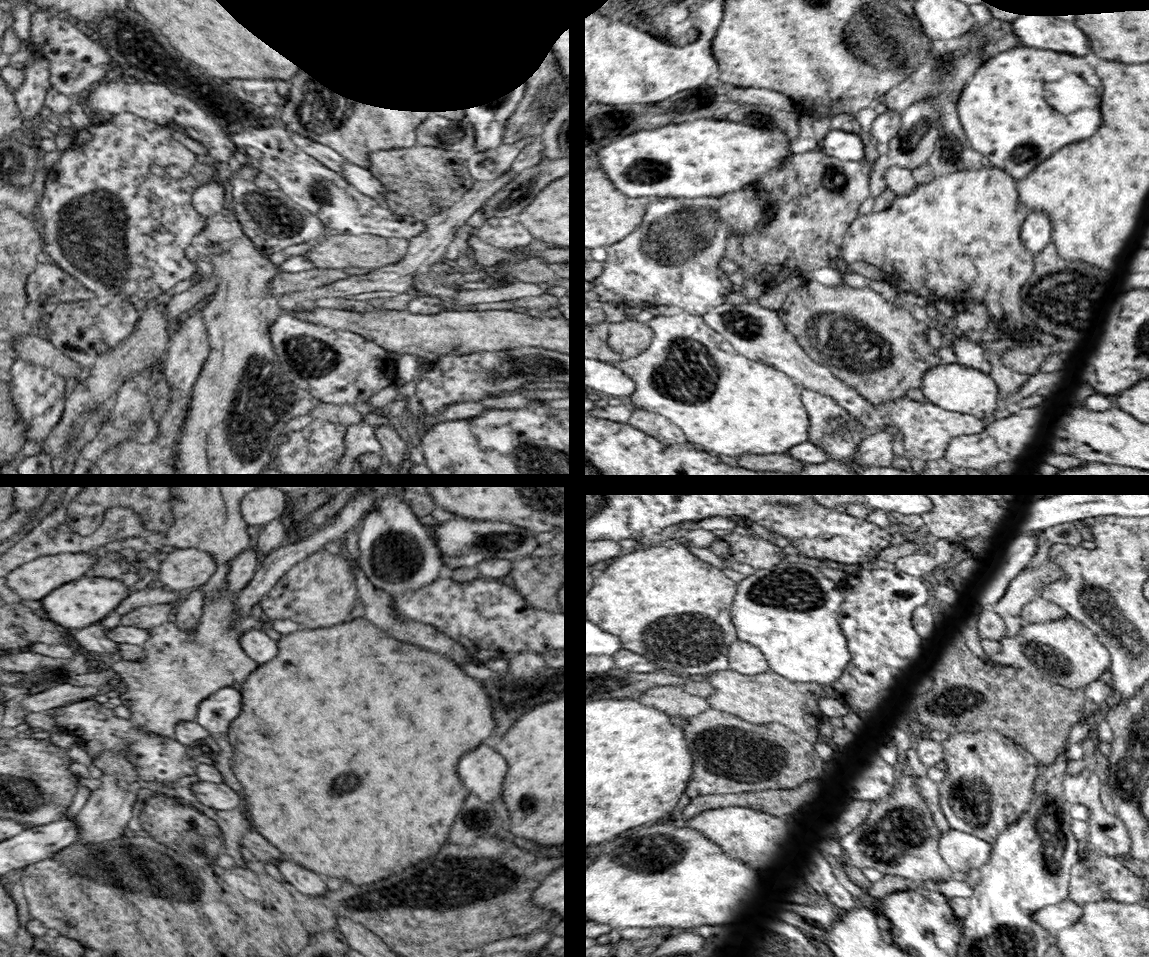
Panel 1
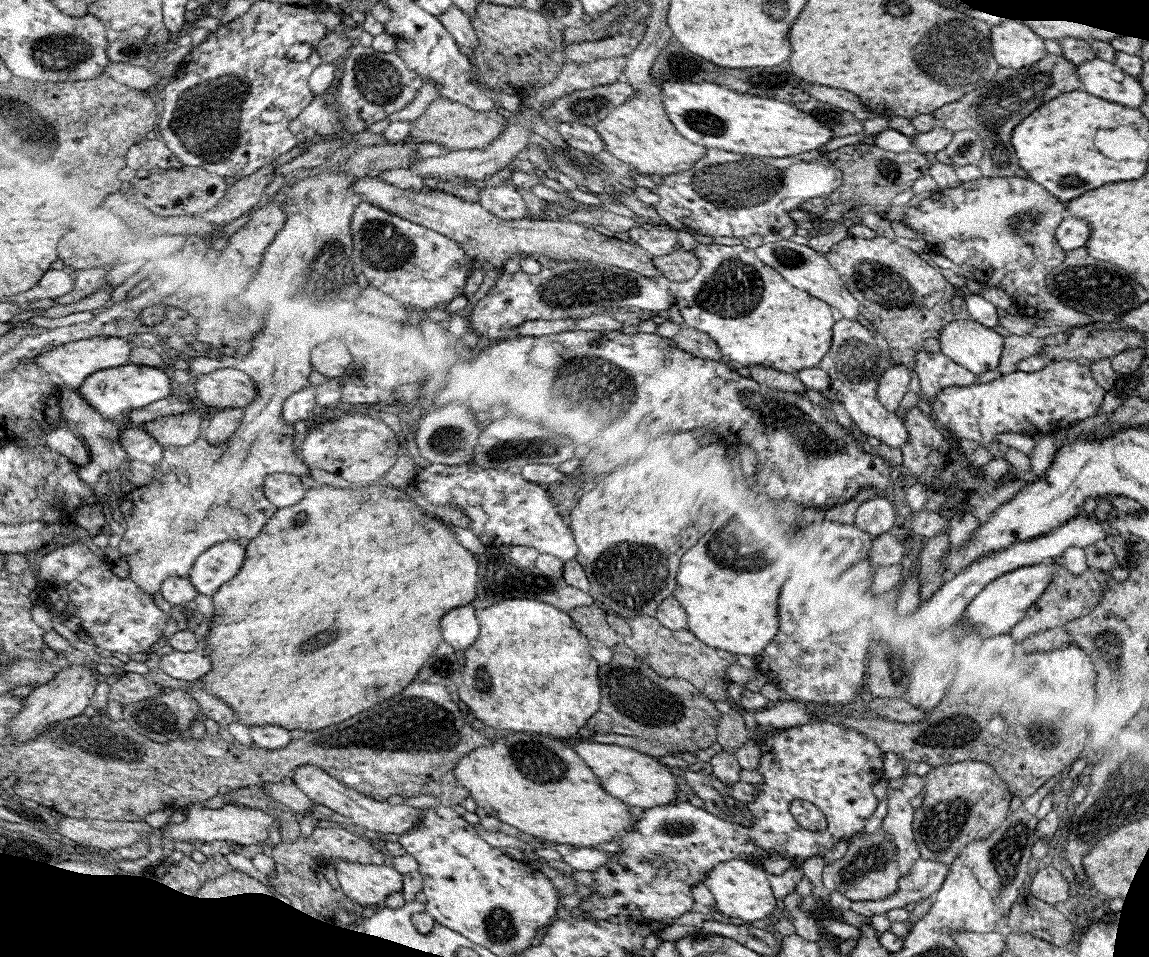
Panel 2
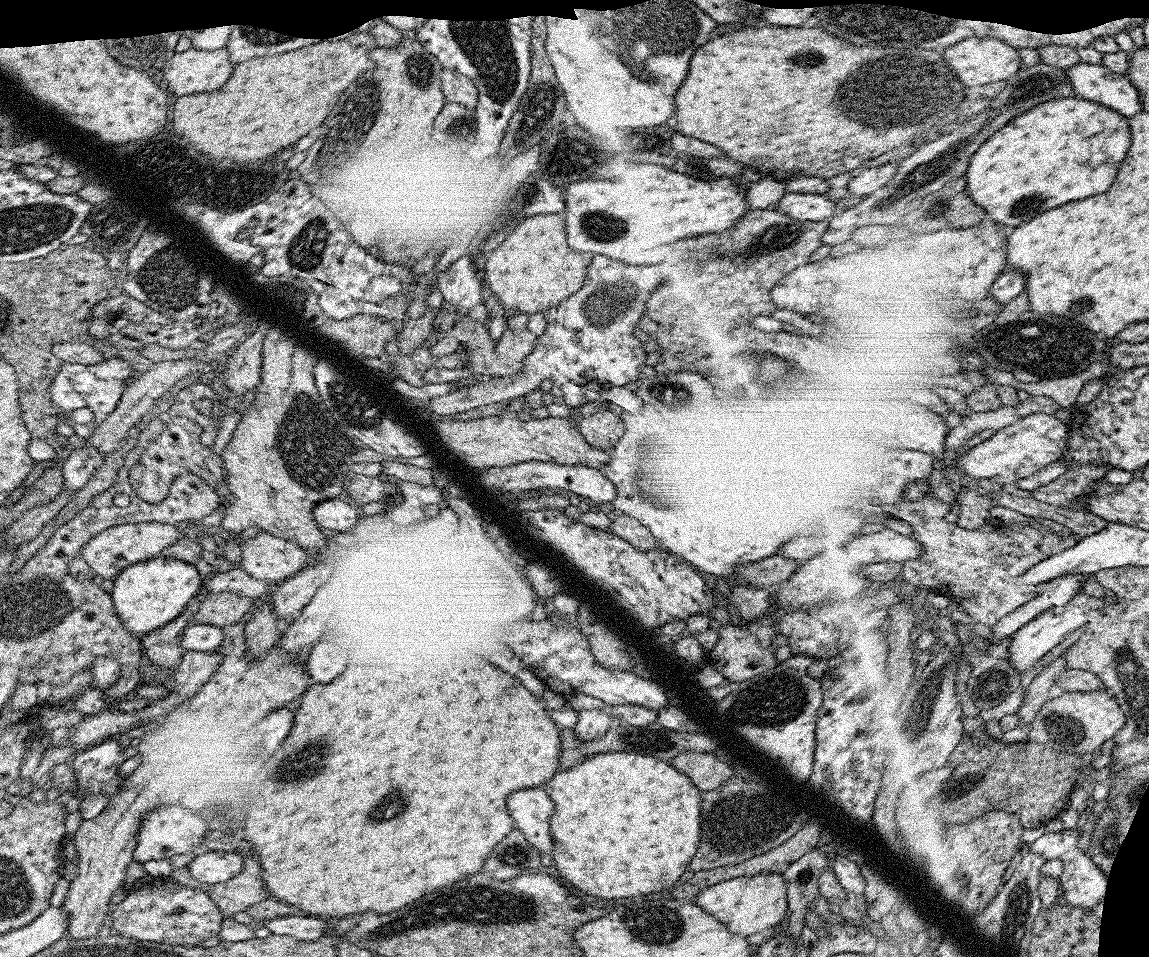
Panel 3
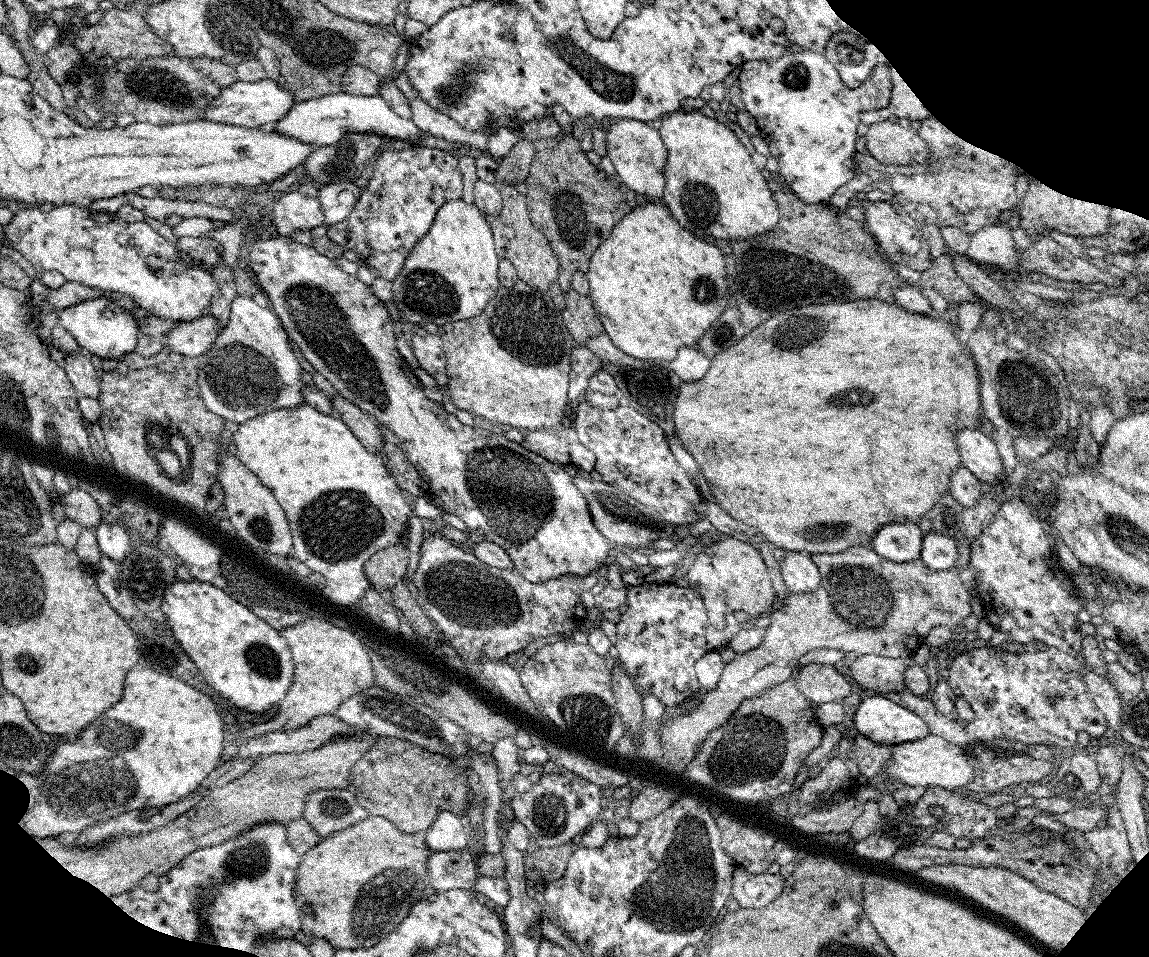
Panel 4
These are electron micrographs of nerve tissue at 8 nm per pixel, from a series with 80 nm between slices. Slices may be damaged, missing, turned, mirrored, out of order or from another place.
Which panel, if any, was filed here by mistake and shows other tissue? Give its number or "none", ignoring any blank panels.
none

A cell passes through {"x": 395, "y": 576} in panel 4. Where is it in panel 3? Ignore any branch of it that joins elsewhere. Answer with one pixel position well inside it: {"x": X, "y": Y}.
{"x": 602, "y": 431}

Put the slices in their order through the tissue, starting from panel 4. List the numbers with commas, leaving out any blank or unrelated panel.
4, 2, 1, 3

